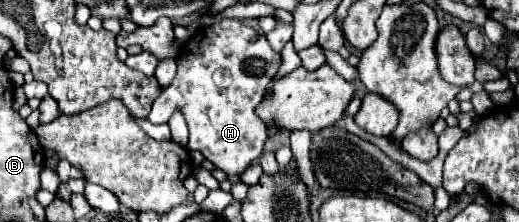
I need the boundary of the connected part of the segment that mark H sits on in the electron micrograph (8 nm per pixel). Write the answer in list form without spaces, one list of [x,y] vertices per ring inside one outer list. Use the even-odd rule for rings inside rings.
[[[222,19],[220,23],[200,29],[194,33],[190,41],[186,41],[178,55],[178,73],[168,87],[162,87],[162,93],[152,105],[148,121],[154,125],[168,123],[174,109],[178,109],[188,123],[190,139],[188,149],[200,151],[208,161],[212,161],[218,169],[222,169],[228,177],[240,175],[250,163],[254,163],[264,149],[264,141],[268,139],[264,123],[258,119],[254,109],[264,97],[264,89],[270,79],[276,75],[280,67],[280,55],[270,47],[270,43],[252,27],[246,27],[242,21]]]

